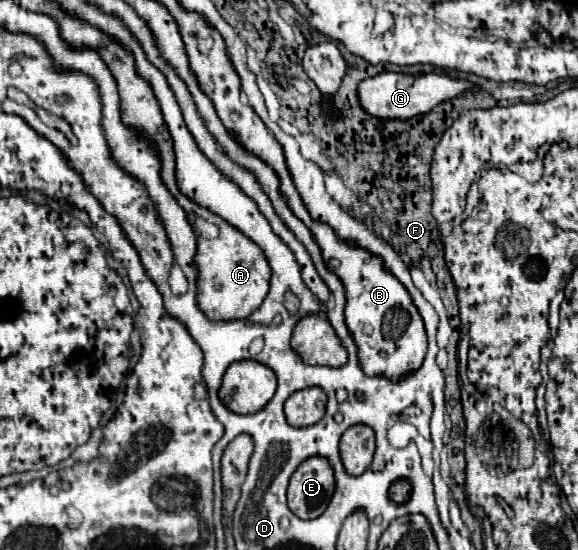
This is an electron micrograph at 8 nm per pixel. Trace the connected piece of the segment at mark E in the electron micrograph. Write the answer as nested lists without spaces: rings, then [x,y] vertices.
[[[310,457],[292,473],[288,507],[300,519],[316,519],[328,507],[334,493],[334,471],[324,457]]]

